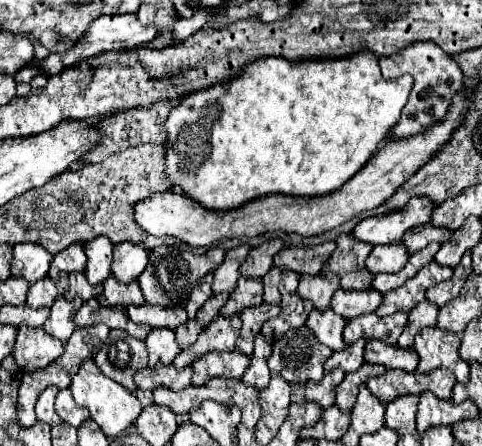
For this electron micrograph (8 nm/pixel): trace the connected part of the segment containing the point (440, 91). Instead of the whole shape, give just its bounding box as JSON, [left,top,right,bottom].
[379,41,465,137]

